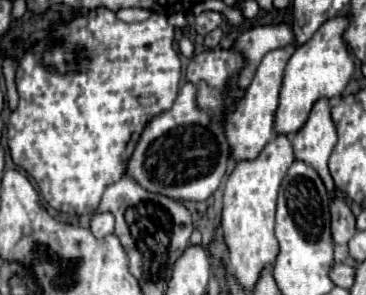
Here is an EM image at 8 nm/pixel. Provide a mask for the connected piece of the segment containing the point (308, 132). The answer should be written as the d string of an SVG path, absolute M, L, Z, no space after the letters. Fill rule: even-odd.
M320 98L306 120L306 124L290 138L294 146L294 156L310 164L324 180L331 198L335 197L335 184L328 172L328 158L336 146L336 128L330 116L330 100Z

